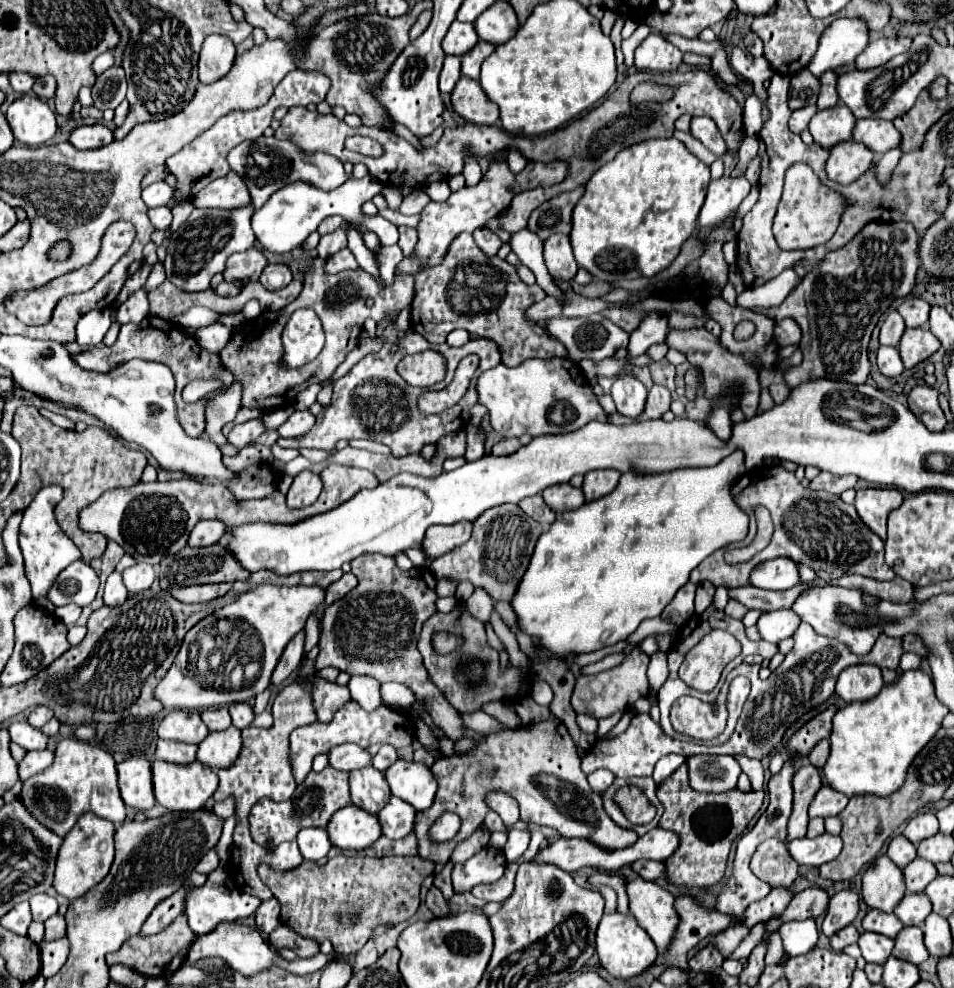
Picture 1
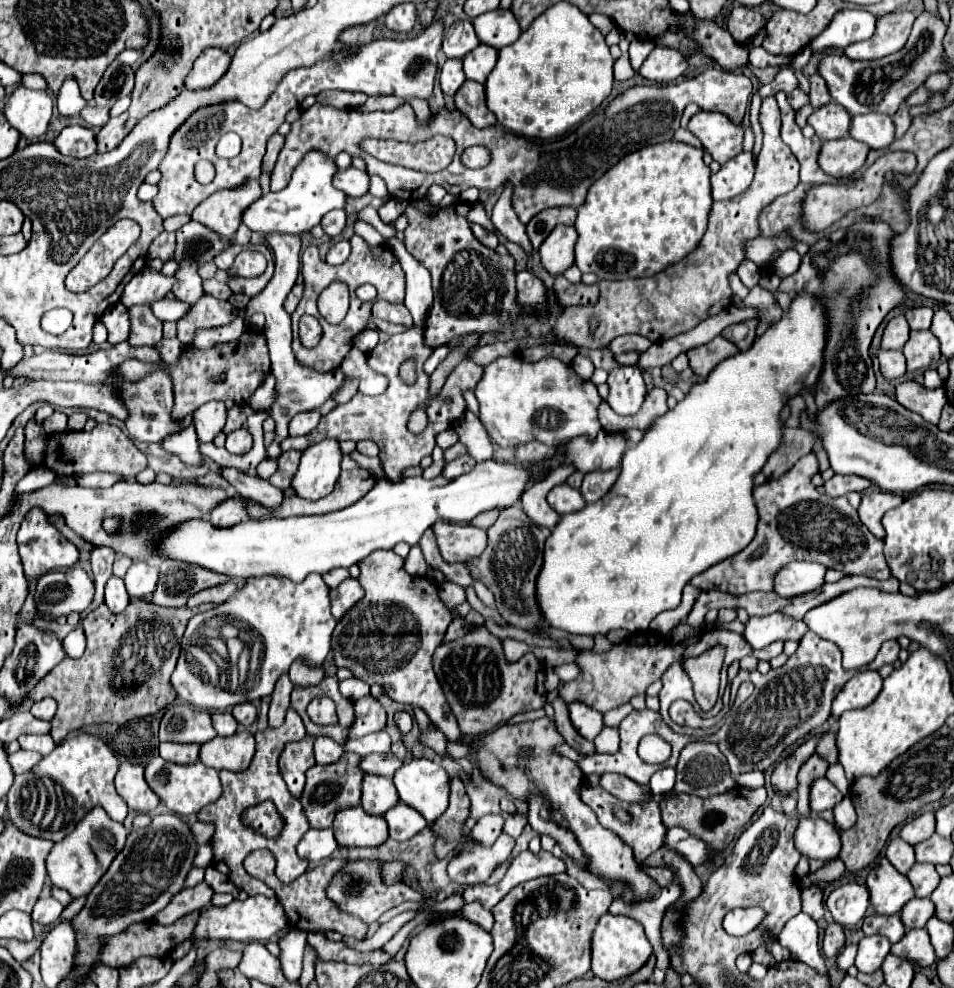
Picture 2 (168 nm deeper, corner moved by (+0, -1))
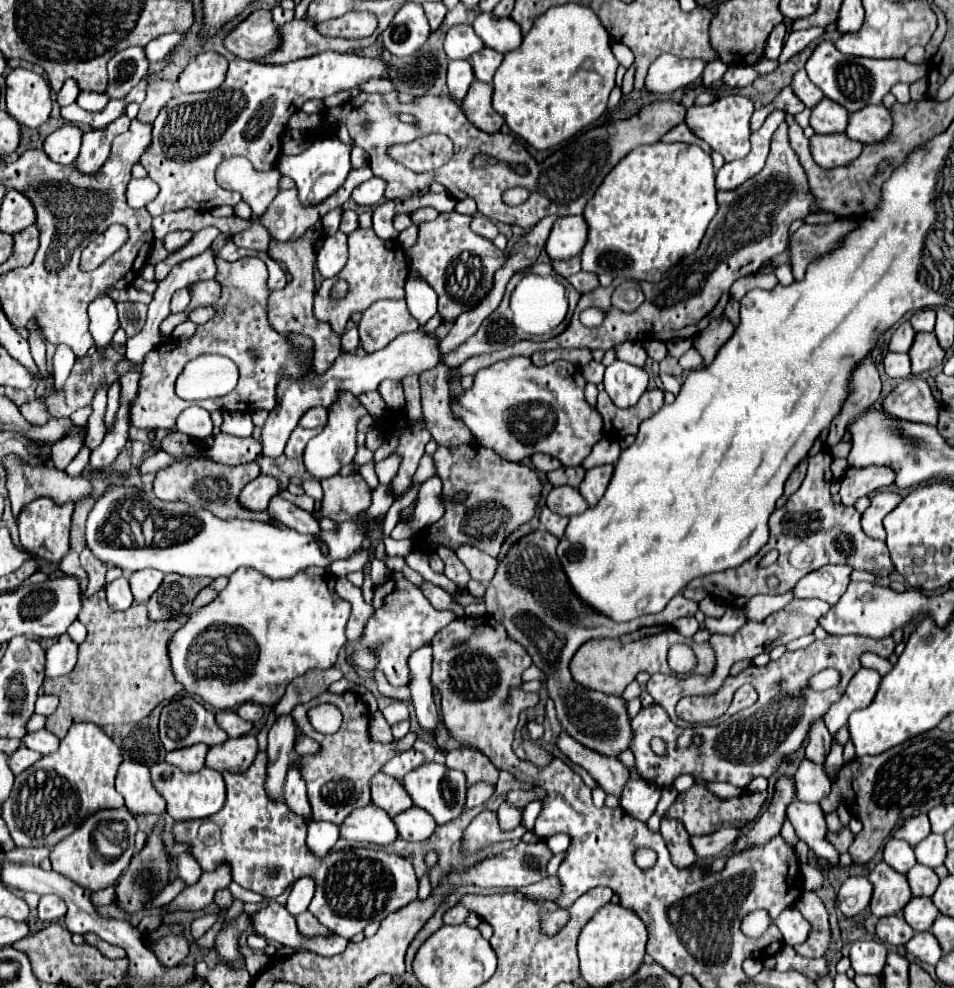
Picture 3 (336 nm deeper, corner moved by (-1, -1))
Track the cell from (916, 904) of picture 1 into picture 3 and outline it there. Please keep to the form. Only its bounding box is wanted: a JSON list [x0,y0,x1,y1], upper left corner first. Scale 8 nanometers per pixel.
[904,898,938,932]

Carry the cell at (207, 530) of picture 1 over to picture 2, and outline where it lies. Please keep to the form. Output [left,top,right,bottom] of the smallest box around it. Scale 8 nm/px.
[211,494,249,528]

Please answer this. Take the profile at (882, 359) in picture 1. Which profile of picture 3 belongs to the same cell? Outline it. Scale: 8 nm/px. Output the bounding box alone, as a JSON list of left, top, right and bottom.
[884,352,910,380]

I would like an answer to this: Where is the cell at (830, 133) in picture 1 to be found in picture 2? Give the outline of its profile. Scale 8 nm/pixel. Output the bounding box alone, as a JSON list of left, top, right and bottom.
[807,102,851,140]

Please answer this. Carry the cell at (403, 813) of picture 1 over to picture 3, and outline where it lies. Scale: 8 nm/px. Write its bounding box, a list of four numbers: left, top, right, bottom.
[394,806,436,842]

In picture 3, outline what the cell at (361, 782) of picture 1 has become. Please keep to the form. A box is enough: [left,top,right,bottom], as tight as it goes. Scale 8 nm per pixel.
[370,774,412,816]

